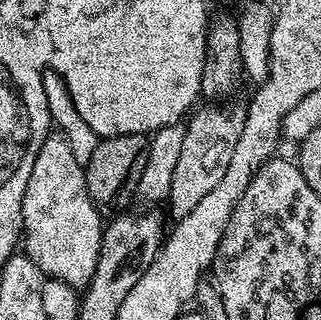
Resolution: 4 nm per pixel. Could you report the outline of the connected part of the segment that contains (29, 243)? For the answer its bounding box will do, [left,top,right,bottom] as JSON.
[22,135,104,291]

